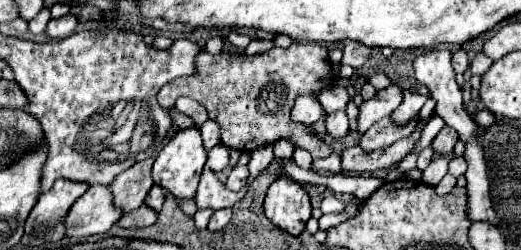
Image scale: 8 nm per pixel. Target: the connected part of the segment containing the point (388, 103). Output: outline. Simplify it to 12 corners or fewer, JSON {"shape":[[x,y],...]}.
{"shape":[[397,82],[359,106],[359,132],[389,116],[401,104]]}

